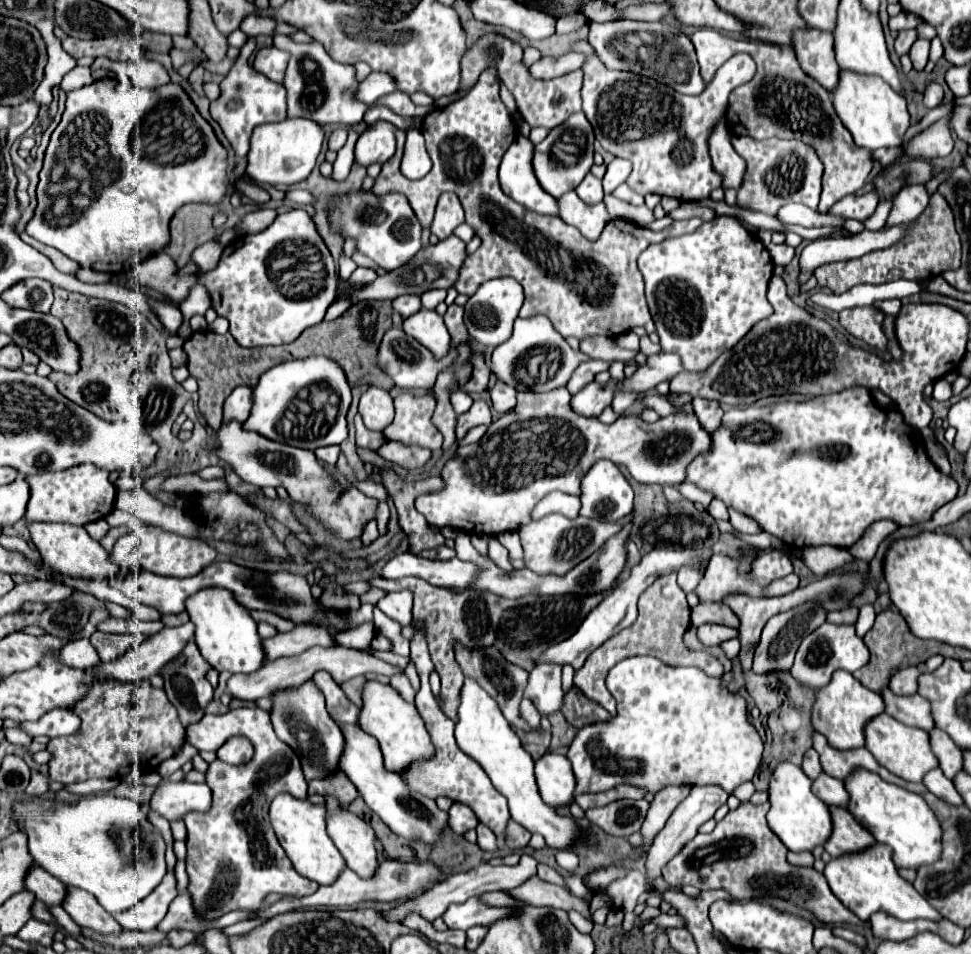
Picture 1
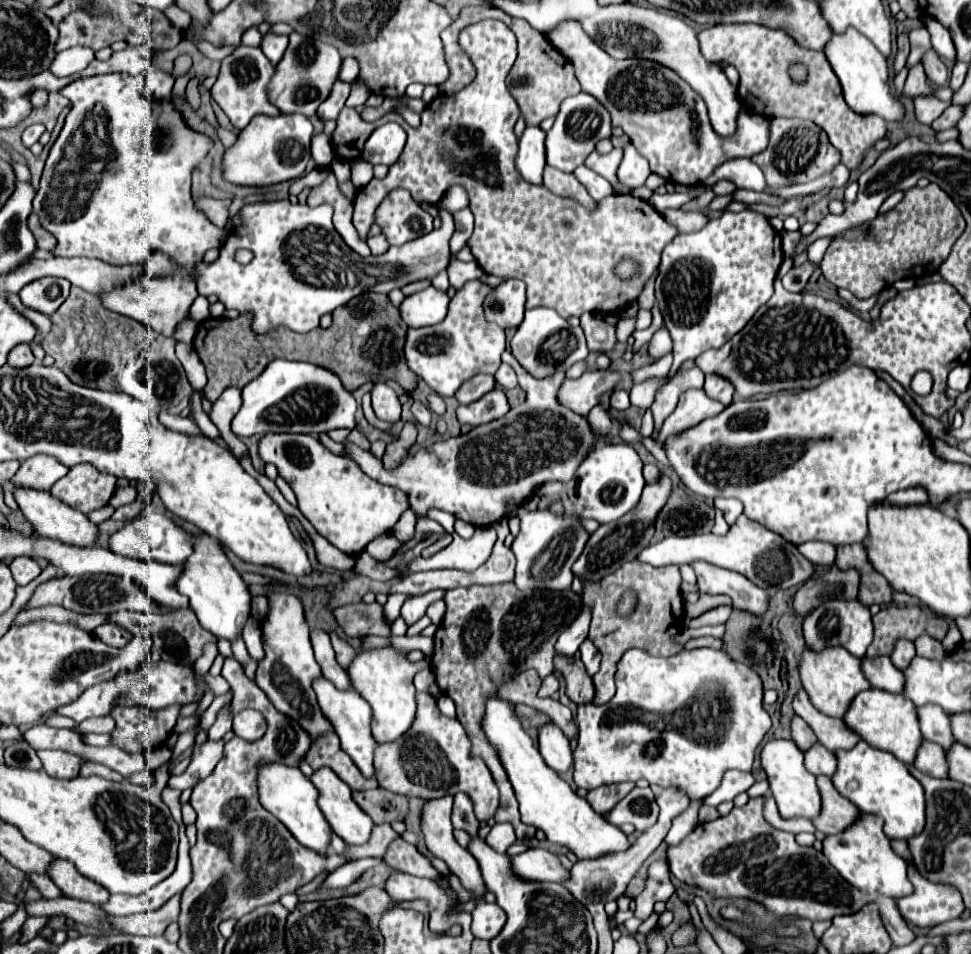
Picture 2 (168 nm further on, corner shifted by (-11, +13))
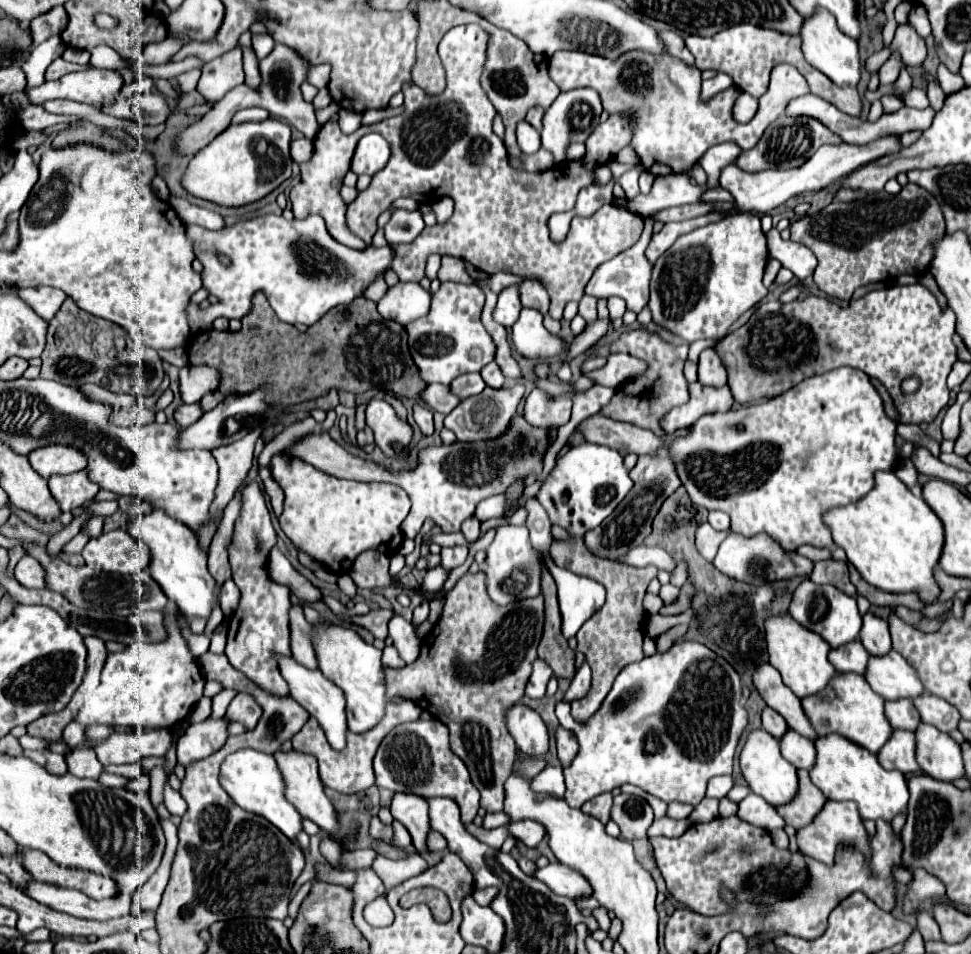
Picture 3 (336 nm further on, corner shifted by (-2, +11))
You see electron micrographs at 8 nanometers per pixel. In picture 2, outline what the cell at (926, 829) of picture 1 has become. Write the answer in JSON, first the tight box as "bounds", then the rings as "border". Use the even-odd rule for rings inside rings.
{"bounds":[831,740,925,840],"border":[[[859,740],[851,750],[839,750],[837,770],[831,776],[833,786],[841,796],[851,800],[861,812],[881,814],[883,832],[887,838],[907,840],[925,828],[925,796],[923,786],[909,774],[907,766],[899,762],[893,754],[869,746]]]}

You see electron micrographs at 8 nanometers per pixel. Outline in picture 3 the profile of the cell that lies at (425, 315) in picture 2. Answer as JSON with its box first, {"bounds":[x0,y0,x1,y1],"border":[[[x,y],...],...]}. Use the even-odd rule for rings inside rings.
{"bounds":[378,282,432,326],"border":[[[398,282],[388,288],[386,296],[378,302],[378,312],[386,320],[394,320],[402,326],[426,316],[430,312],[432,294],[420,288],[416,282]]]}

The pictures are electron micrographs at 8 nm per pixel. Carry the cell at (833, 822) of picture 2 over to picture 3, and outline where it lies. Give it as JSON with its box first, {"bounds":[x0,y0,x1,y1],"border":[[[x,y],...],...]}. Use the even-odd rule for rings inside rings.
{"bounds":[776,770,826,830],"border":[[[798,770],[798,780],[800,780],[798,800],[794,800],[794,804],[788,804],[786,808],[776,808],[780,816],[786,820],[786,824],[794,826],[796,830],[808,826],[826,804],[826,796],[820,792],[818,786],[812,784],[810,774],[806,770]]]}

